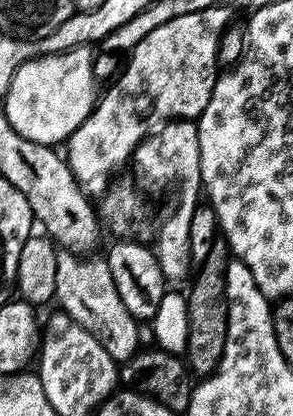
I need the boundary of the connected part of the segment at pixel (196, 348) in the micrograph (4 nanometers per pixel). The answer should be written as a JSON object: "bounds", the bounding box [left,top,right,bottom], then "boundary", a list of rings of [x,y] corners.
{"bounds":[187,244,231,376],"boundary":[[[218,244],[200,263],[201,271],[192,279],[193,287],[187,290],[190,334],[187,365],[194,375],[208,376],[216,370],[223,356],[229,323],[229,301],[227,300],[227,264],[231,261],[228,245]]]}

